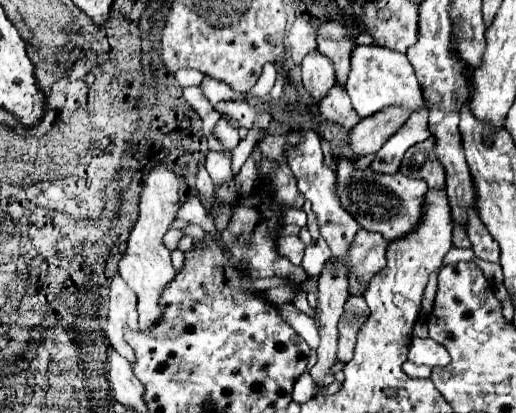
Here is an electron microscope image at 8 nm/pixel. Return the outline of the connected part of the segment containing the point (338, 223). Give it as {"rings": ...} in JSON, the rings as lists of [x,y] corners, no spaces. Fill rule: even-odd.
{"rings":[[[300,125],[291,126],[291,132],[301,132],[305,136],[305,144],[299,144],[299,148],[289,150],[289,164],[293,174],[299,180],[299,190],[305,192],[305,198],[311,200],[313,204],[313,212],[319,218],[319,228],[321,228],[321,236],[327,240],[333,256],[349,256],[349,244],[353,242],[353,236],[359,232],[359,224],[357,220],[345,212],[339,204],[339,198],[333,192],[333,184],[335,184],[335,172],[327,166],[323,166],[323,154],[321,154],[321,142],[319,142],[319,134],[309,132],[307,128],[301,128]]]}

